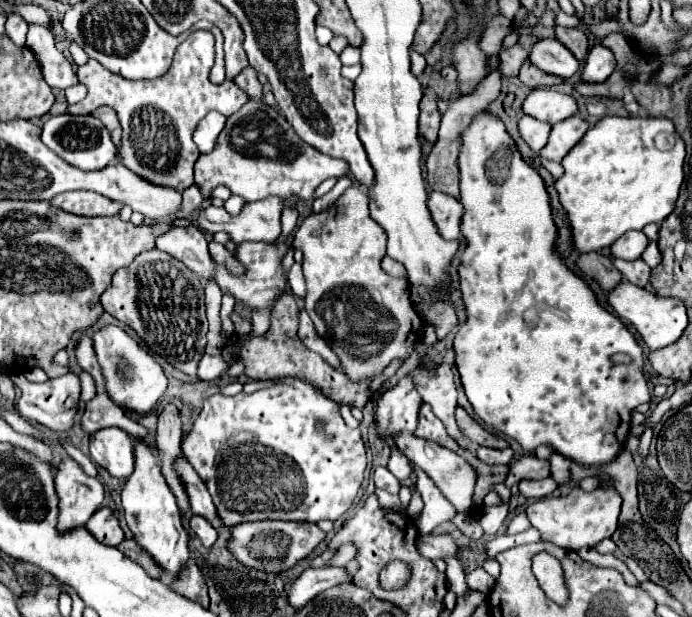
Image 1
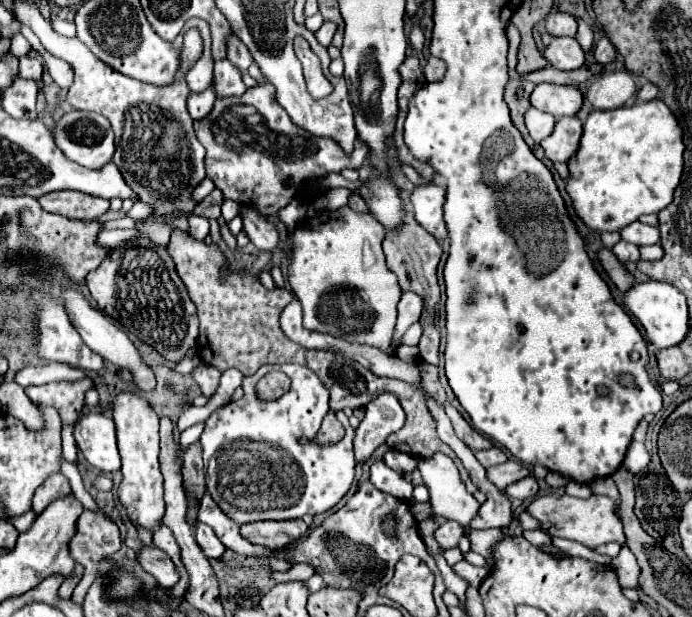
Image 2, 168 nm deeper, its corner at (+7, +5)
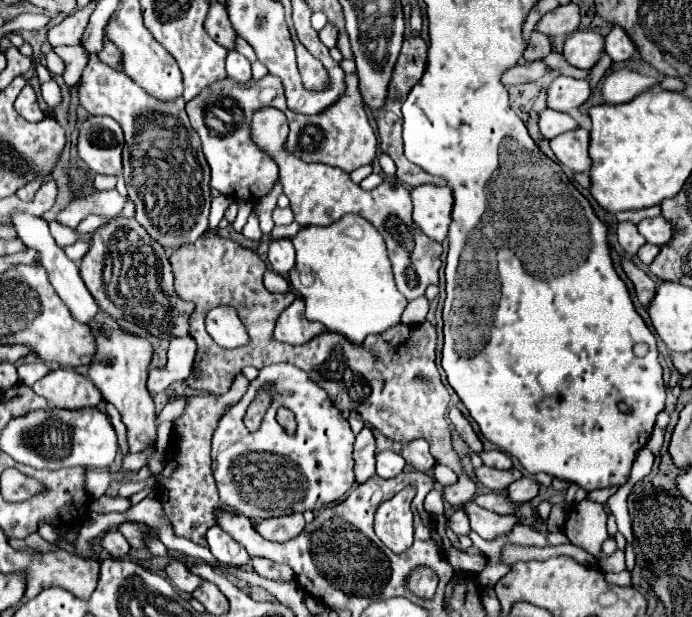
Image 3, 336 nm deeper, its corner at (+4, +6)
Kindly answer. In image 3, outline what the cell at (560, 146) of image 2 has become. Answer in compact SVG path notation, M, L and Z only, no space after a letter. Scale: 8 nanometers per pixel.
M576 128L552 138L550 148L554 156L572 172L588 172L588 166L592 166L588 160L588 142L588 130Z

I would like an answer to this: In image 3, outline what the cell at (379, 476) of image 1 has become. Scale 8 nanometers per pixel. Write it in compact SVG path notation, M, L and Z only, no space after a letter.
M384 450L376 454L376 474L382 478L398 476L404 470L404 466L406 466L404 458L392 450Z

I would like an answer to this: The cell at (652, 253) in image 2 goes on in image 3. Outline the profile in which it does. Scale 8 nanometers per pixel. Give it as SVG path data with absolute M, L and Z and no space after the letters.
M644 244L640 250L638 250L638 258L644 262L644 264L650 264L656 256L658 256L658 246L654 246L654 244Z

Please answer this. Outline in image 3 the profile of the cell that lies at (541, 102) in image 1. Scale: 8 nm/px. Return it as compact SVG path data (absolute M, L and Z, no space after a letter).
M558 76L548 88L548 108L558 112L570 112L580 108L590 96L590 86L586 80L576 80L570 76Z

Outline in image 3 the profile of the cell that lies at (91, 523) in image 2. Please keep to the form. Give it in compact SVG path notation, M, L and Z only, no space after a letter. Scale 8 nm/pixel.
M118 530L106 532L104 538L100 540L100 546L102 546L102 550L106 550L112 558L122 558L122 556L126 556L128 550L130 550L128 540L126 540Z

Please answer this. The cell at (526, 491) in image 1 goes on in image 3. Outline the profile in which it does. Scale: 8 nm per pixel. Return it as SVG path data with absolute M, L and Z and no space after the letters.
M522 476L520 480L512 482L512 486L508 486L508 496L512 502L530 502L536 498L536 494L538 494L538 482L528 476Z

